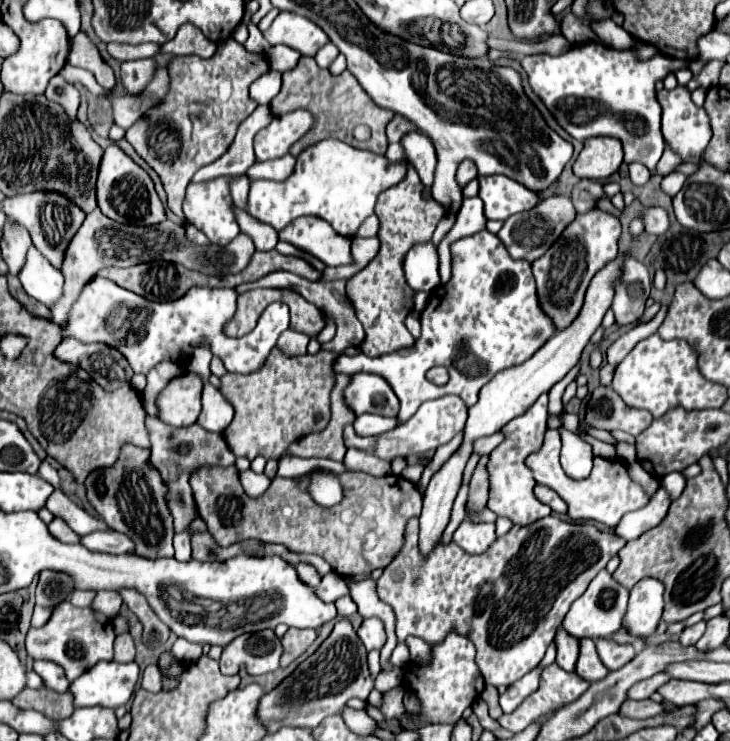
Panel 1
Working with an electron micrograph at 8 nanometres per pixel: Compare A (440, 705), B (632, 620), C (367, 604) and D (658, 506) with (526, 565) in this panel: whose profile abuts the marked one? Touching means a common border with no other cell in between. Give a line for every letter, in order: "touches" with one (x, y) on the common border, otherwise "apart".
A: touches (474, 647)
B: apart
C: touches (391, 608)
D: touches (620, 536)

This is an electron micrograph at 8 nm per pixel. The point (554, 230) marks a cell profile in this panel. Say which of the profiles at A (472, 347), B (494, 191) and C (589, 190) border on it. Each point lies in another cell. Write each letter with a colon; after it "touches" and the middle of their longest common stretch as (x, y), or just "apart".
A: touches (509, 253)
B: touches (521, 212)
C: touches (573, 204)

